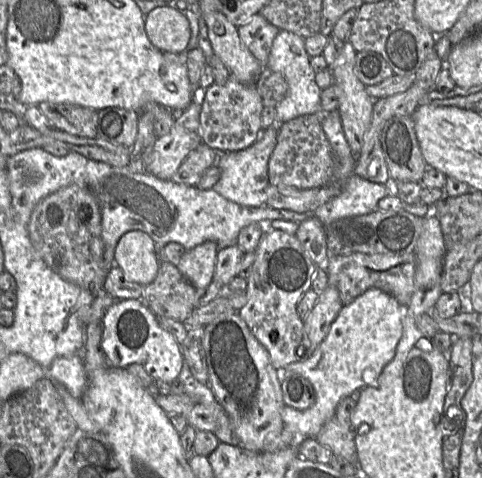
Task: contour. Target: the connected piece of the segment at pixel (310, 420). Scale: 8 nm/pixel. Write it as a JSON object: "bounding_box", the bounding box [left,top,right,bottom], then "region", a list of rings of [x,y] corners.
{"bounding_box":[282,288,403,437],"region":[[[369,288],[342,307],[332,322],[326,338],[307,359],[285,367],[308,379],[315,390],[315,402],[304,411],[289,406],[282,408],[282,421],[300,437],[315,437],[321,428],[335,416],[339,401],[355,390],[377,387],[384,367],[396,353],[403,334],[403,306],[390,294]]]}

